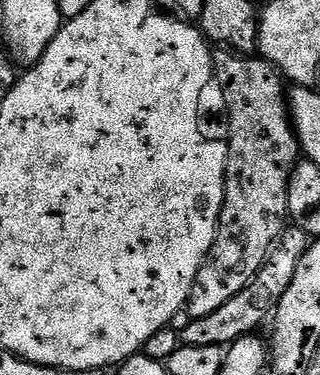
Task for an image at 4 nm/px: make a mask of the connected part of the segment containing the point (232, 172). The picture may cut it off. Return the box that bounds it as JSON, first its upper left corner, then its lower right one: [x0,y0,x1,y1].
[187,48,302,319]

